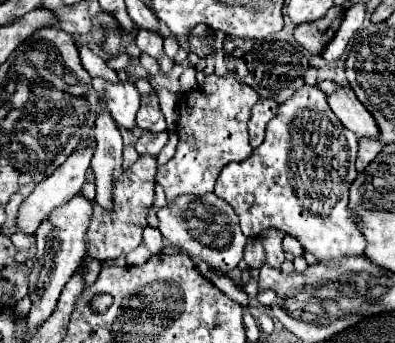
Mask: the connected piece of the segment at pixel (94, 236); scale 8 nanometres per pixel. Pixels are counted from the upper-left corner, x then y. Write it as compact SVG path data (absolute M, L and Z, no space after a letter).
M142 155L134 165L130 165L120 177L118 183L114 183L112 199L114 199L114 211L102 211L102 207L94 205L94 215L90 219L90 227L86 231L86 255L98 261L118 259L126 257L132 249L136 249L142 243L142 231L148 225L148 209L154 201L154 177L156 177L158 163L150 155Z

